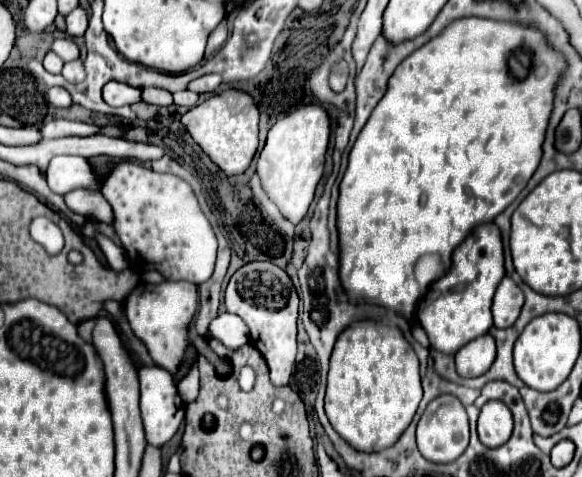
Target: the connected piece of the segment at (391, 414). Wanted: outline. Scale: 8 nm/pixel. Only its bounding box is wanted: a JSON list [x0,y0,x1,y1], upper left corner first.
[326,323,422,451]

